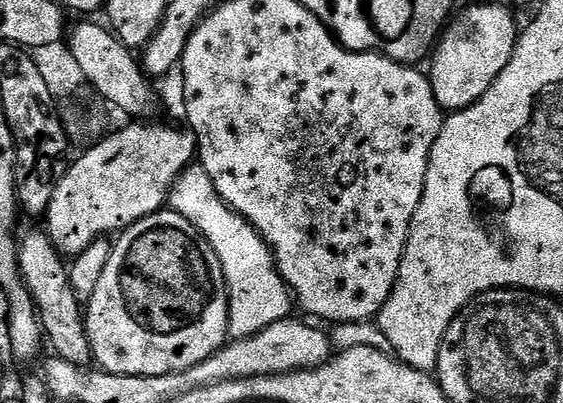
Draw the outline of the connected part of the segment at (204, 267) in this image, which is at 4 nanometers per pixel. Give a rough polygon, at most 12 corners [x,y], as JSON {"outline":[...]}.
{"outline":[[179,212],[121,229],[85,305],[93,363],[172,375],[220,351],[230,296]]}

